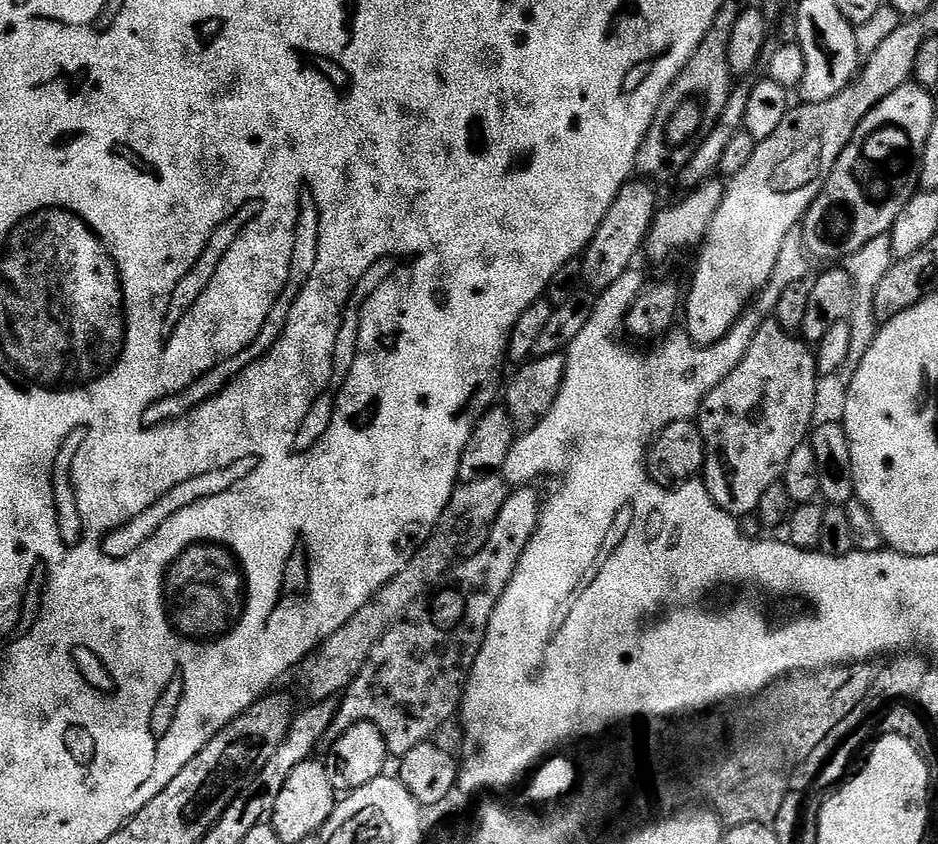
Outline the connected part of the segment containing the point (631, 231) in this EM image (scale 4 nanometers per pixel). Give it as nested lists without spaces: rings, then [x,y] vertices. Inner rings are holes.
[[[629,182],[618,194],[618,198],[610,206],[602,226],[594,234],[592,241],[582,253],[584,260],[584,280],[593,288],[593,293],[605,292],[622,274],[633,267],[632,259],[645,247],[648,233],[652,230],[652,221],[656,218],[656,192],[648,184]]]

